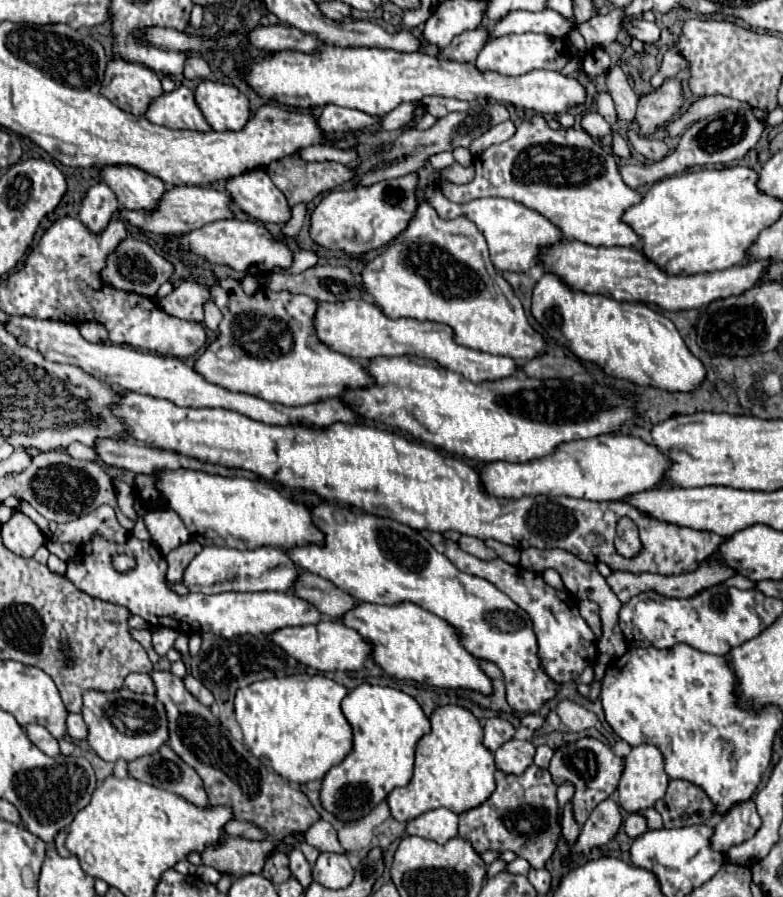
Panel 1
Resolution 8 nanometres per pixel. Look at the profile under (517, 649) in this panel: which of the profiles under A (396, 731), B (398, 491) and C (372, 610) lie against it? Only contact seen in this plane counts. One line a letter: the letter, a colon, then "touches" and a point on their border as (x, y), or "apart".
A: apart
B: touches (387, 516)
C: touches (430, 613)

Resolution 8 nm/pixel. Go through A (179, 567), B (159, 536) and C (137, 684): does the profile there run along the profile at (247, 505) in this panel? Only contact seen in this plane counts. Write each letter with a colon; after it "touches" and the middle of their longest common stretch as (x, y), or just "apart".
A: touches (197, 541)
B: touches (181, 520)
C: apart

